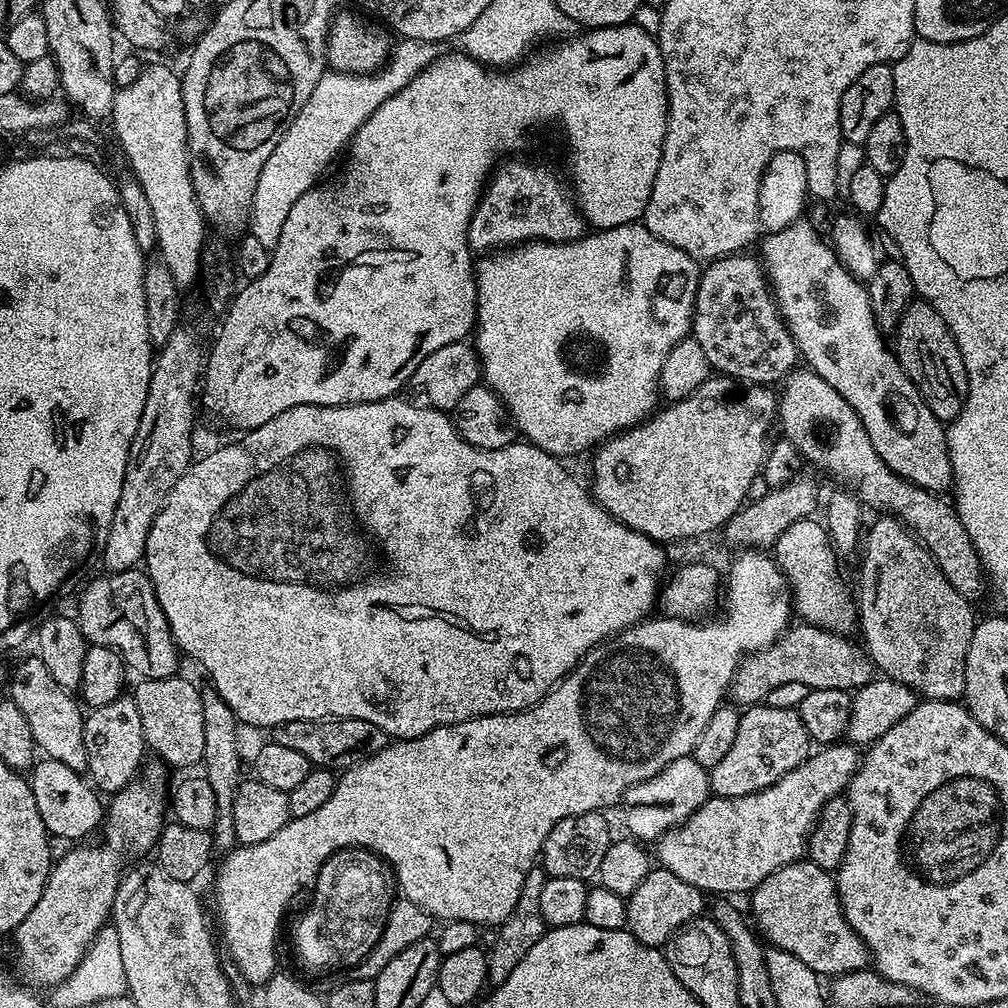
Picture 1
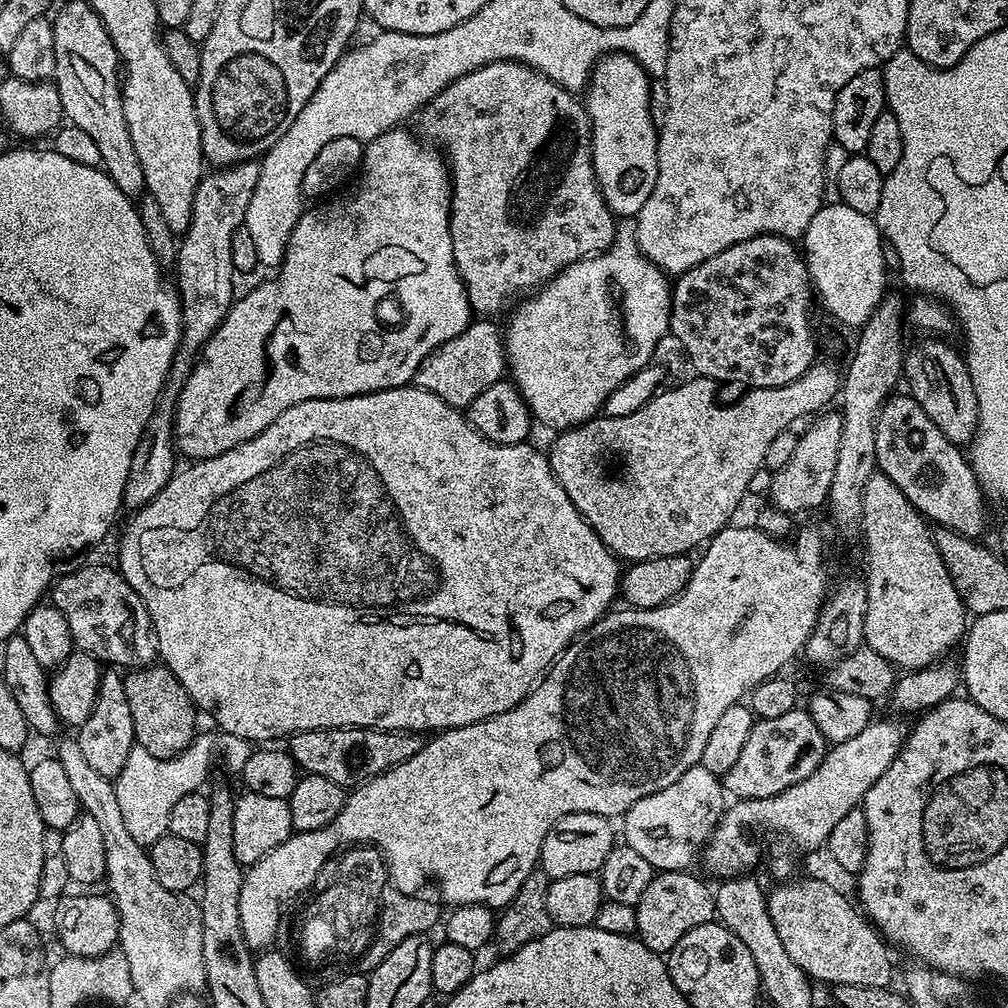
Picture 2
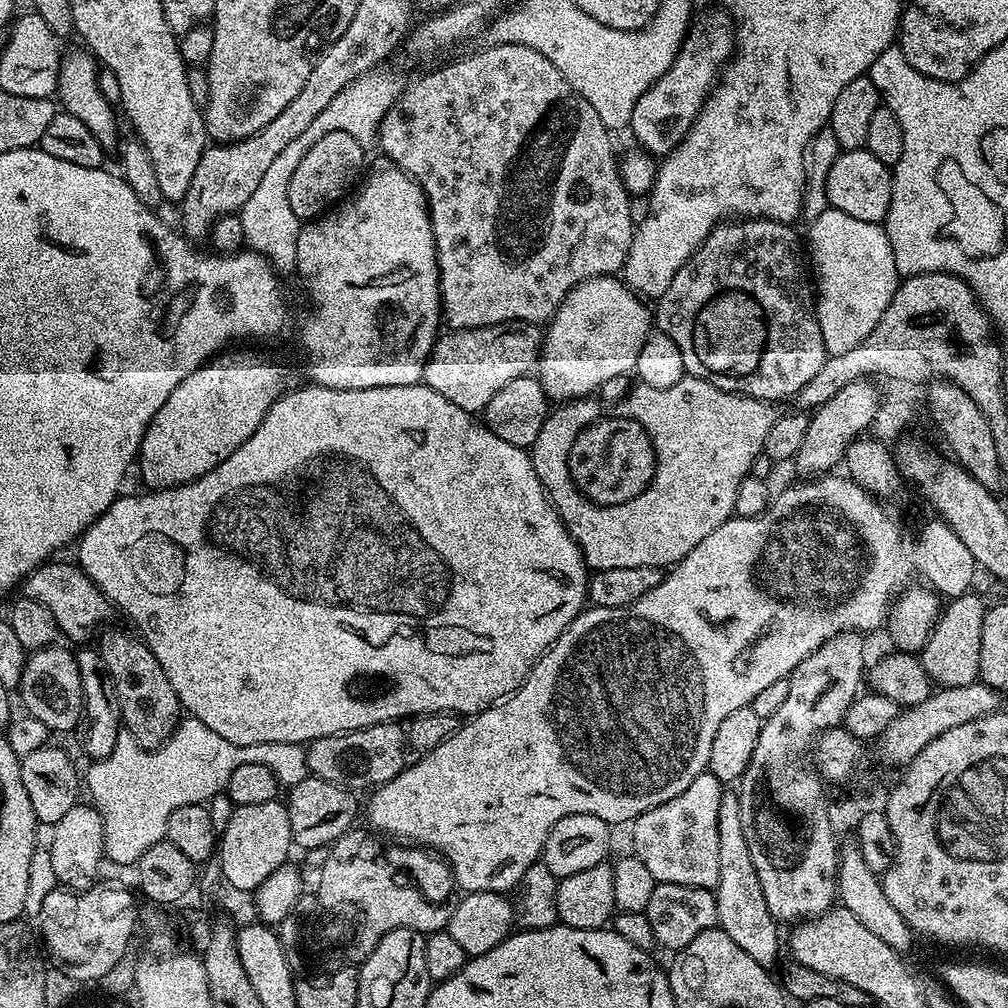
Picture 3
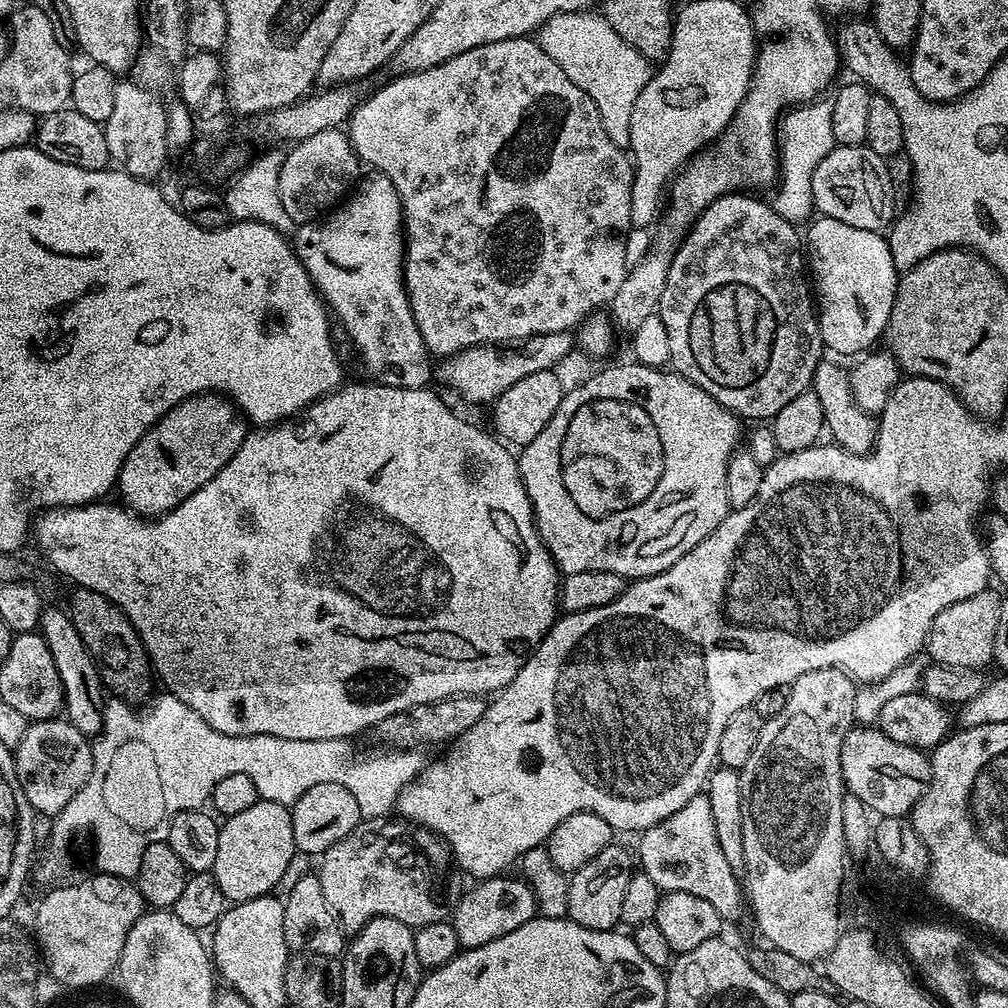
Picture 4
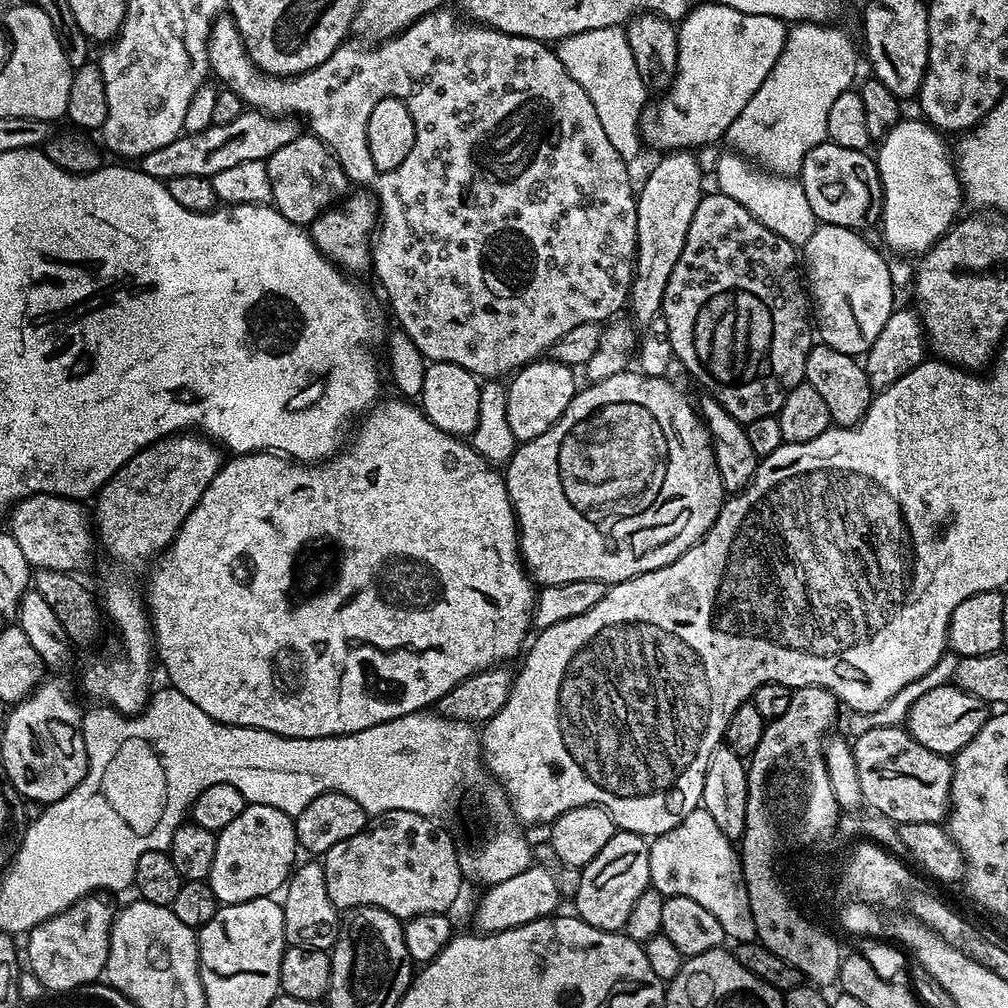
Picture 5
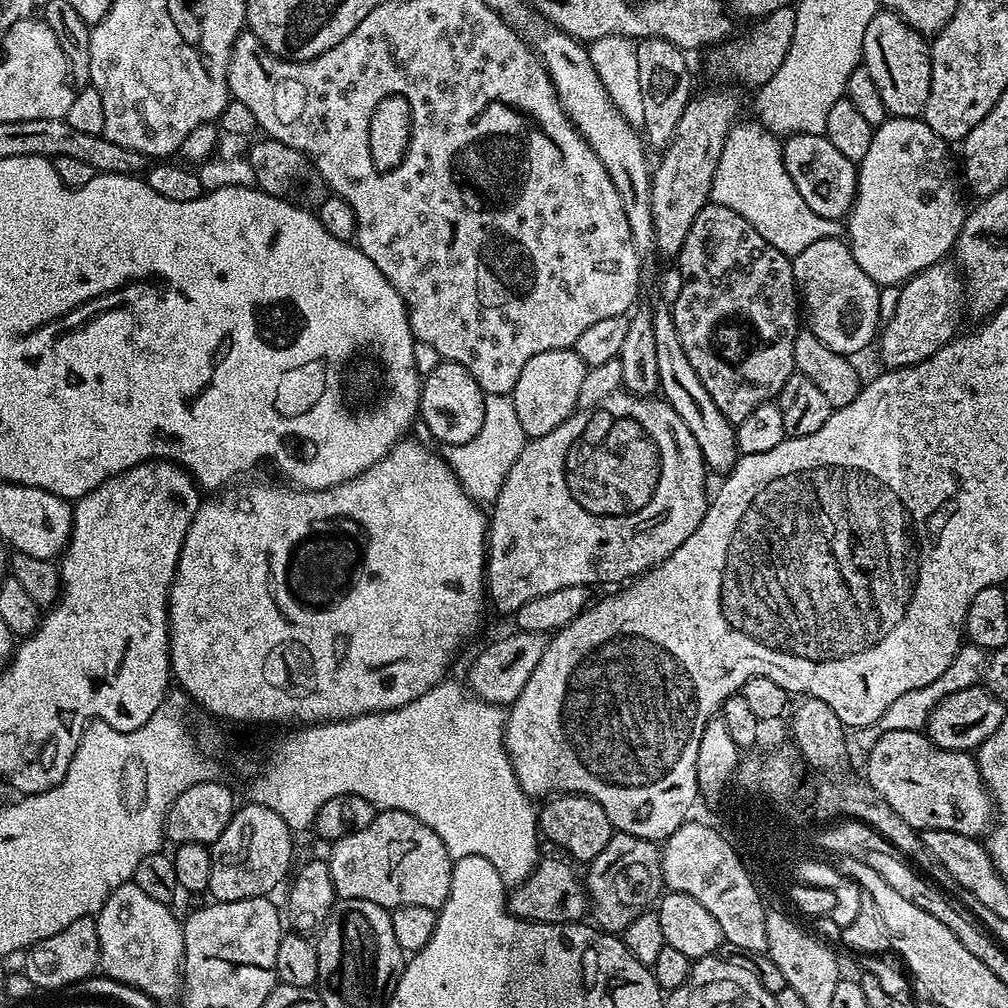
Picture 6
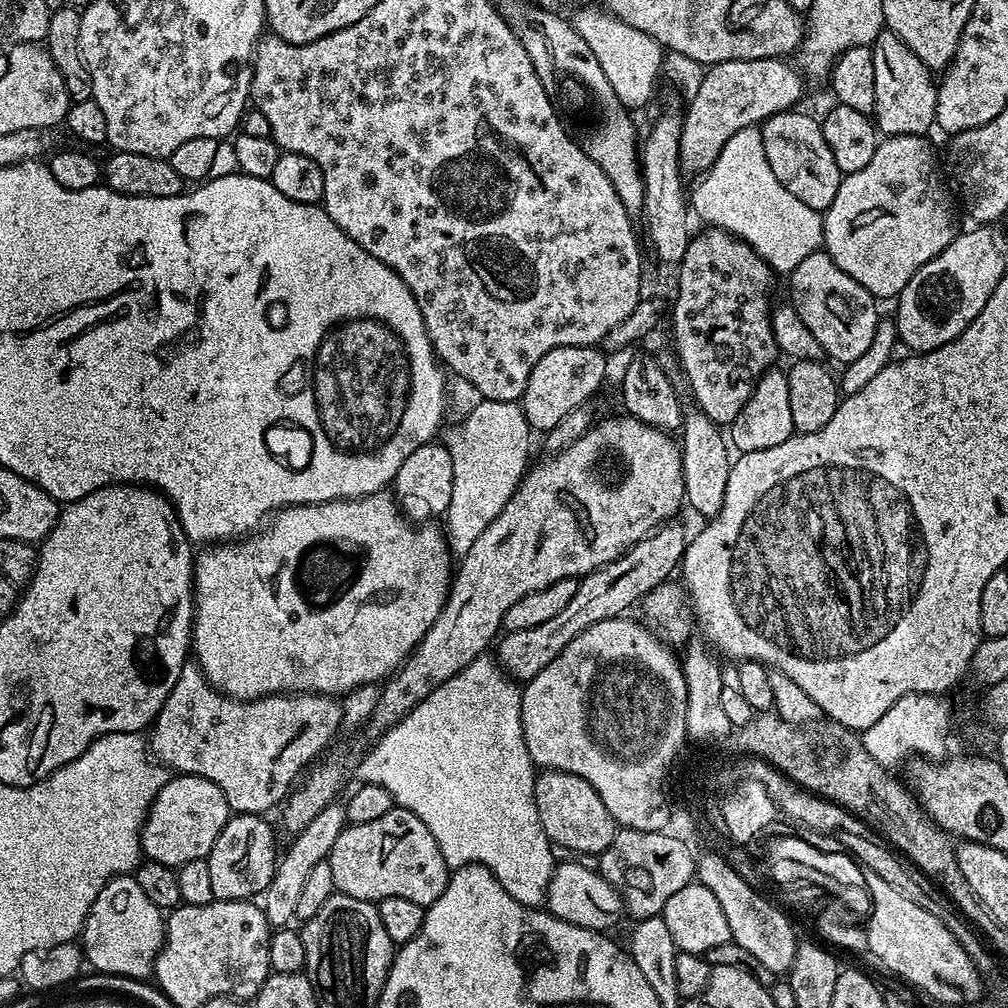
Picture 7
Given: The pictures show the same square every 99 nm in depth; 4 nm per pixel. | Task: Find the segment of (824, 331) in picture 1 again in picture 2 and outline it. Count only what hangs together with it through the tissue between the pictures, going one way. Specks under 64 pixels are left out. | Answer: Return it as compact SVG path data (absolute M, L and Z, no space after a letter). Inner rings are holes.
M893 394L884 403L880 410L880 417L876 419L876 466L884 473L902 494L911 502L920 515L927 518L933 525L941 528L949 528L963 536L980 538L984 532L984 500L985 493L974 474L972 465L967 455L960 454L961 449L930 422L930 414L918 406L918 402L911 394Z

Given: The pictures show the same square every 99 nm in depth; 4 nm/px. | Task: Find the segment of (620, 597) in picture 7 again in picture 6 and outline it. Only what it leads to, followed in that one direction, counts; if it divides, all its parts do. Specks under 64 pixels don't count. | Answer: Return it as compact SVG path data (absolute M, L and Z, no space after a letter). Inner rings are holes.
M512 630L509 636L488 644L472 660L468 668L467 687L471 688L473 694L482 698L488 704L499 704L511 706L522 694L522 686L530 682L530 674L542 662L542 654L546 654L549 637L543 632L522 632Z

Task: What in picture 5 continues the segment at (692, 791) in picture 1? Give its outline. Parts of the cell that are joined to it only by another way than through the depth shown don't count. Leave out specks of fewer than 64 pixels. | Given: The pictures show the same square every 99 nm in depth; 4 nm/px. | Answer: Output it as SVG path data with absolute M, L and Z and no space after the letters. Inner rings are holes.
M703 806L696 808L674 830L655 837L649 843L651 887L664 897L681 896L698 902L722 922L722 930L729 941L755 941L754 914L750 910L750 894L746 894L744 872L740 868L737 845L718 830L714 818Z

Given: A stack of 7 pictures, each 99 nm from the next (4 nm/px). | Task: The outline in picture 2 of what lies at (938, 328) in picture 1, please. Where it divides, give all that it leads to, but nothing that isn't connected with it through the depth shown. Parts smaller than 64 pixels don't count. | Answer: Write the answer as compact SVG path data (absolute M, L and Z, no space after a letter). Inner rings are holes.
M920 338L904 354L903 379L908 380L907 391L930 414L930 422L957 446L968 446L978 426L978 394L970 378L967 359L960 356L944 338Z

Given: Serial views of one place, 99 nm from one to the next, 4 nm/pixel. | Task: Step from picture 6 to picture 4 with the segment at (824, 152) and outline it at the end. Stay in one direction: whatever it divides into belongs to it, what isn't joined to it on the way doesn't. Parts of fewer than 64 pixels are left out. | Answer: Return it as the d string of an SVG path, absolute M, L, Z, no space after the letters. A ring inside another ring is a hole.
M842 144L830 150L830 154L818 162L818 170L814 170L815 211L822 216L838 218L838 222L846 222L846 226L858 226L858 230L883 233L891 228L898 207L888 164L885 157L874 154L874 150L866 146Z

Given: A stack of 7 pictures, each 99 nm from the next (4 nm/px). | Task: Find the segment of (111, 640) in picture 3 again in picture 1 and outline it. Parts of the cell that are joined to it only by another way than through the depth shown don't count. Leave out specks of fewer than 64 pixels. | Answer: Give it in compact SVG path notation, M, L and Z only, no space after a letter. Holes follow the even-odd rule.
M183 674L158 678L157 680L141 679L139 683L136 692L134 691L134 699L138 706L138 718L142 718L142 734L147 751L151 755L153 752L154 755L161 756L161 758L156 758L163 761L169 769L171 769L170 767L188 768L184 770L195 769L192 767L195 764L197 767L203 761L204 751L206 750L206 722L202 722L201 689L195 688Z

